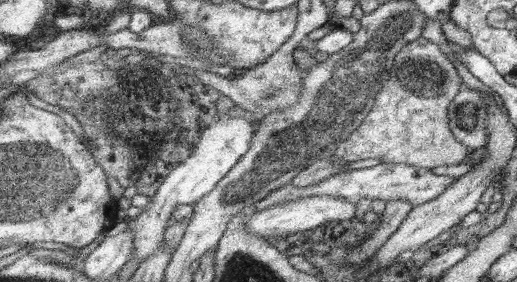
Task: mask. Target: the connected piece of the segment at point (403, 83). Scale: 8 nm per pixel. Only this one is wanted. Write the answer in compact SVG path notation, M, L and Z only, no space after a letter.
M423 37L409 42L397 55L393 68L388 72L388 81L376 95L375 103L370 107L371 111L359 125L358 130L355 130L334 153L349 162L377 158L382 163L414 165L427 169L465 163L471 149L454 136L449 123L449 106L453 104L453 100L463 88L458 70L444 56L440 45Z

